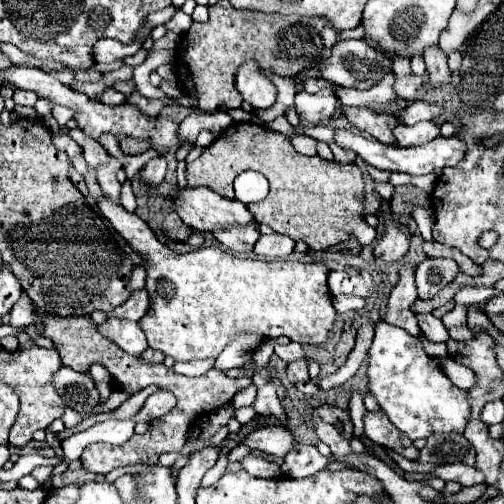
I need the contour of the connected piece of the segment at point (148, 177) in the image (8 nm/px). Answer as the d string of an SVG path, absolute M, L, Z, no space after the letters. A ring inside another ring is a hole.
M156 155L154 159L150 159L150 161L146 163L146 167L144 167L144 171L142 171L142 181L144 181L146 185L154 187L154 185L162 183L164 175L166 175L166 159L164 159L162 155Z

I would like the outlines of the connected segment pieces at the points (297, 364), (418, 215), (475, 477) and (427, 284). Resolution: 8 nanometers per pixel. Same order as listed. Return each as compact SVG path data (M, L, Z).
M298 359L288 363L288 379L292 383L300 383L300 381L308 381L308 361L306 359Z
M414 207L410 215L418 223L418 229L420 229L422 237L424 239L433 239L432 225L434 225L434 213L432 213L432 209L430 207Z
M452 463L452 465L442 465L432 471L436 477L444 481L458 481L464 487L484 483L484 473L478 467L464 465L464 463Z
M424 259L416 269L416 287L420 299L432 299L444 285L448 285L458 273L454 259Z

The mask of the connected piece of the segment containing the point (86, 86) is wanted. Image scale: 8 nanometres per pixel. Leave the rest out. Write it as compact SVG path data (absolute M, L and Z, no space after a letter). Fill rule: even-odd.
M74 79L74 81L70 83L70 87L72 87L74 91L78 91L78 93L88 95L92 101L100 101L100 95L102 95L106 89L112 89L114 85L106 85L104 79L98 79L98 81L94 81L94 83L90 83L90 81L78 83L78 81Z

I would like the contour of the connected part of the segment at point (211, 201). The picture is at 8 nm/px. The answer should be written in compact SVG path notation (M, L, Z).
M184 187L176 189L170 197L174 213L190 229L198 233L212 233L216 227L232 223L256 223L246 205L236 199L220 197L208 187Z

